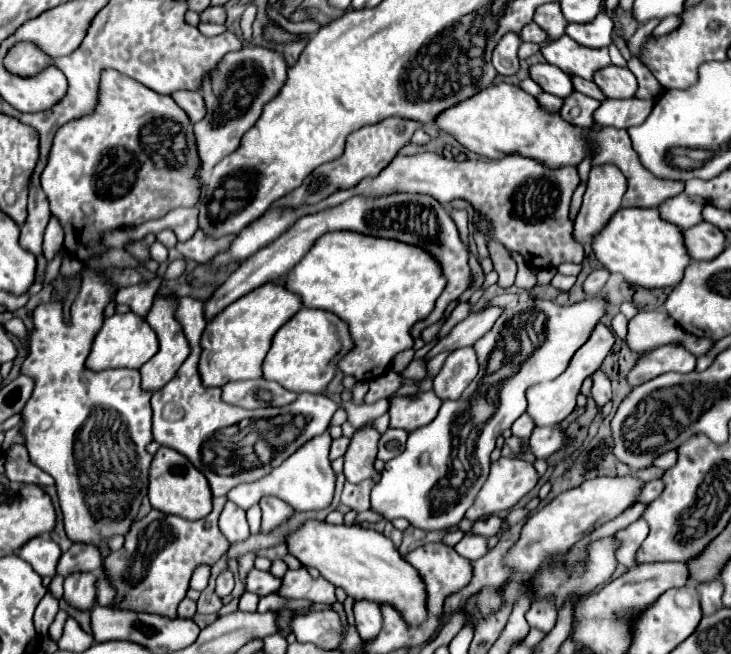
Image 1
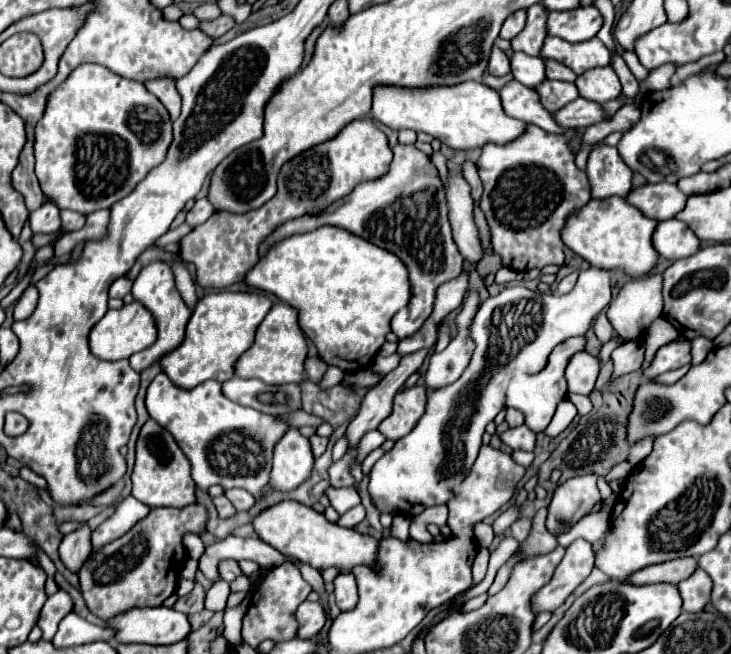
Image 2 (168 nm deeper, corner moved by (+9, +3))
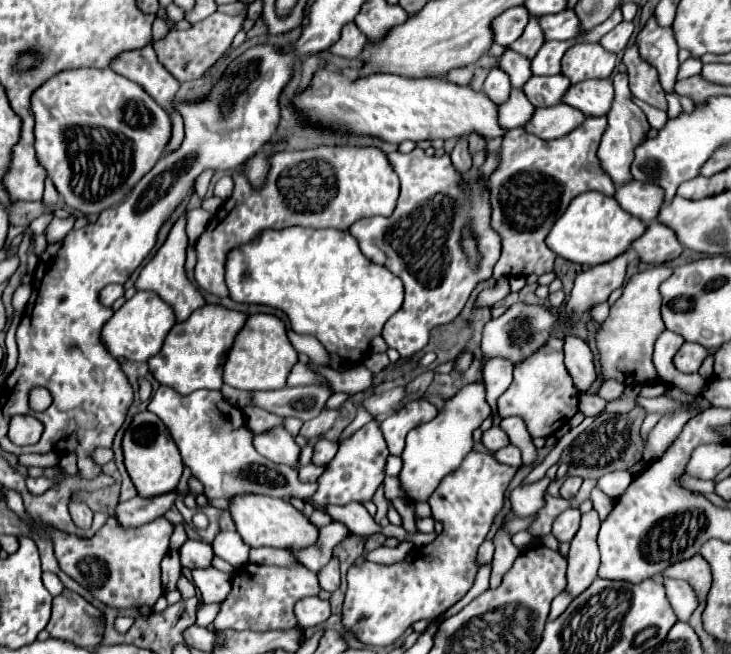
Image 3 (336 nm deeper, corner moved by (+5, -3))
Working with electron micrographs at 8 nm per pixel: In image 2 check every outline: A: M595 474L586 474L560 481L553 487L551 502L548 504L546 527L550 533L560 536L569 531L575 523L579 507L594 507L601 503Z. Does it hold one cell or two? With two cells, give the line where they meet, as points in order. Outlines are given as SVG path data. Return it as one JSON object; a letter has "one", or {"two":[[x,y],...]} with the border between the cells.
{"A":"one"}

